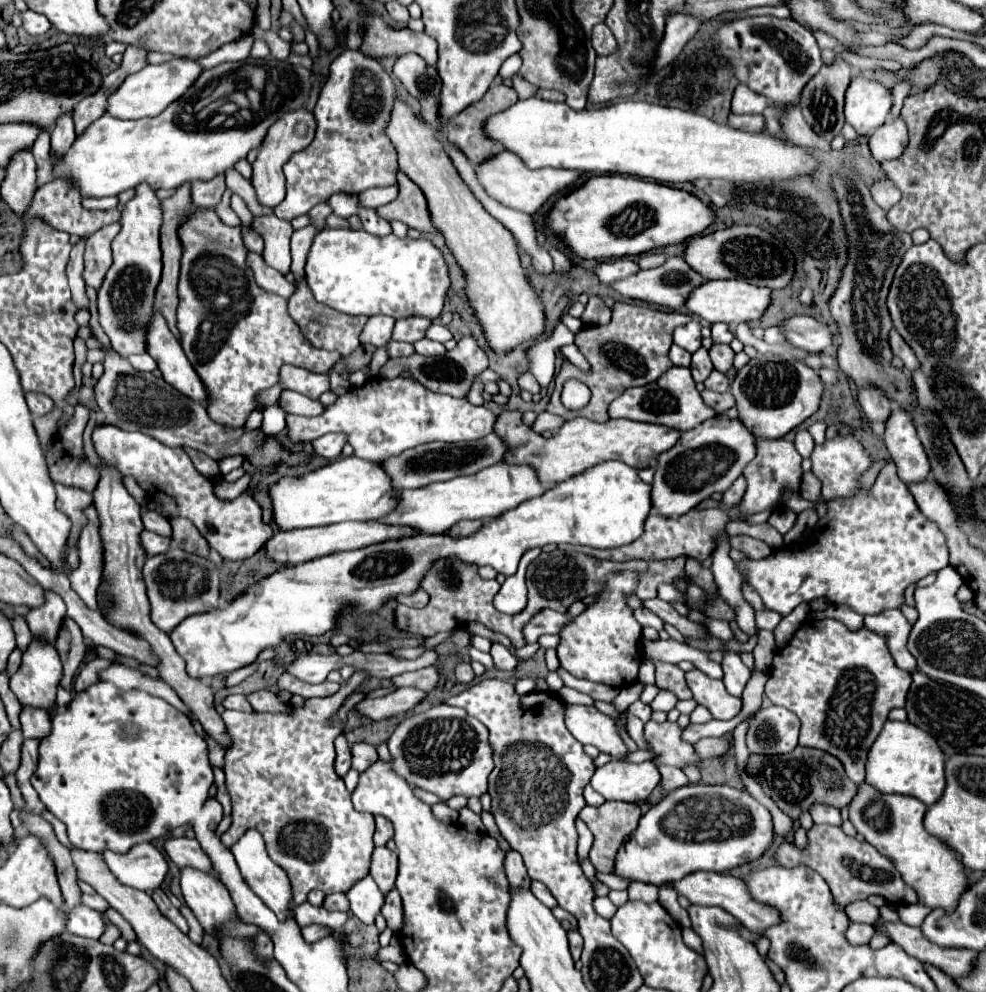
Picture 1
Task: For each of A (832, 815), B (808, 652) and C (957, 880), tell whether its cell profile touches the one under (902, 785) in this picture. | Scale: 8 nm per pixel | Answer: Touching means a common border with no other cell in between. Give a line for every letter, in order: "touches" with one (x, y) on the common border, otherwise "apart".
A: apart
B: touches (869, 749)
C: touches (896, 793)

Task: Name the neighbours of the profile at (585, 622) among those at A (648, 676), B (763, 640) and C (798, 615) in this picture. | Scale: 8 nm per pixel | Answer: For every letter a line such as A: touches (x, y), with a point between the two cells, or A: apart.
A: touches (639, 669)
B: apart
C: apart

